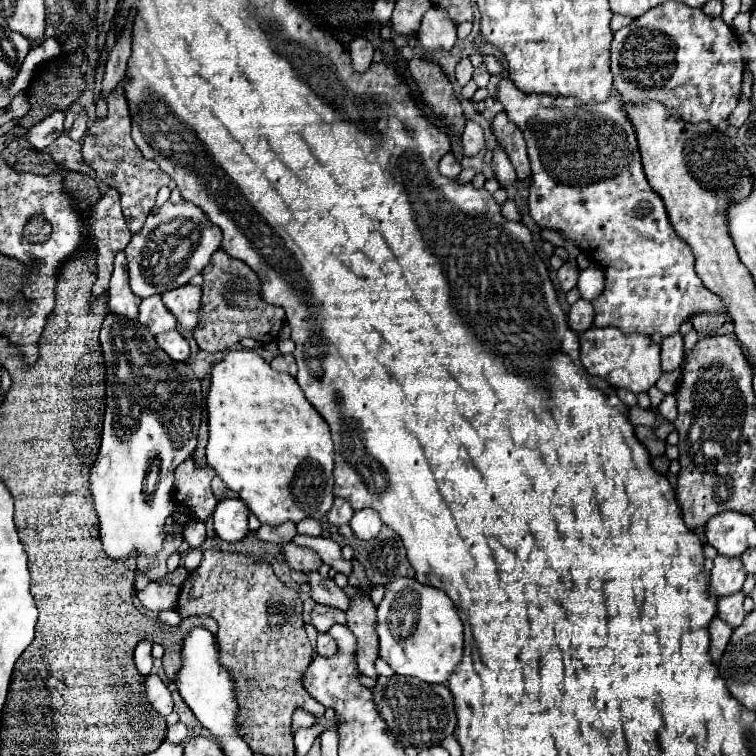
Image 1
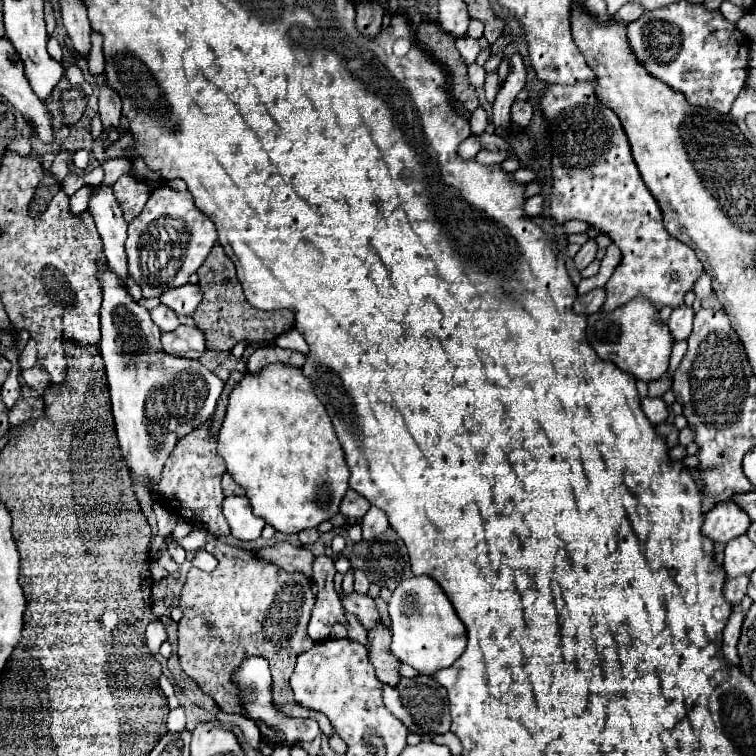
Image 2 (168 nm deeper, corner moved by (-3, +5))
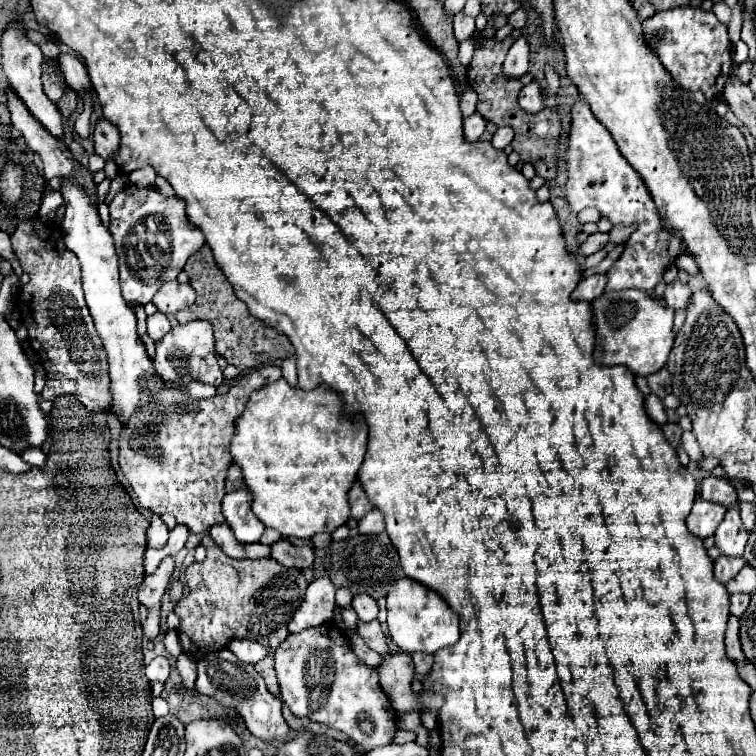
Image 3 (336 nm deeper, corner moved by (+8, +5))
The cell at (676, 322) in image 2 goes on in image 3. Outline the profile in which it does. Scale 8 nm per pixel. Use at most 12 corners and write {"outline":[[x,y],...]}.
{"outline":[[674,280],[666,286],[664,300],[670,308],[688,306],[688,284]]}

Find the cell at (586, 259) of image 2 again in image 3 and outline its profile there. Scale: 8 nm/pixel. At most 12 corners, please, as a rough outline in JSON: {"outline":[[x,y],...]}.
{"outline":[[596,232],[580,246],[582,256],[590,256],[608,244],[608,234]]}

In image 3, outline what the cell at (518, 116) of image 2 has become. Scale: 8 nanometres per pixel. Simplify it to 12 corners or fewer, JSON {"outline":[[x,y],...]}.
{"outline":[[532,80],[522,88],[518,104],[526,112],[540,112],[544,96]]}

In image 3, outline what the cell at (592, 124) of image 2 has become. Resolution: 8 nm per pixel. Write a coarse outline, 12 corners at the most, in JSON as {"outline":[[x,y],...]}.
{"outline":[[580,100],[566,200],[634,226],[610,290],[652,292],[682,240]]}

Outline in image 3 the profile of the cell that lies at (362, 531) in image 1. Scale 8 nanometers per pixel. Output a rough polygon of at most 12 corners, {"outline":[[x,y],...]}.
{"outline":[[378,508],[360,520],[360,534],[384,532],[384,514]]}

